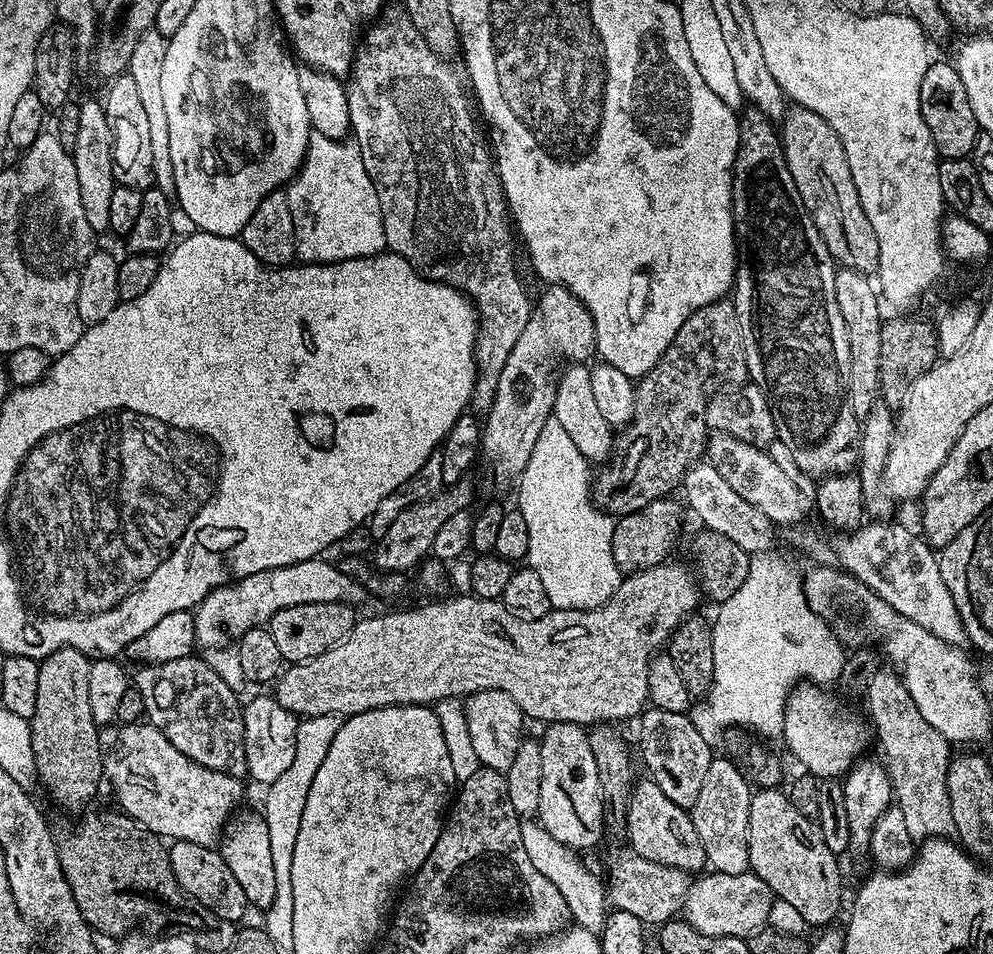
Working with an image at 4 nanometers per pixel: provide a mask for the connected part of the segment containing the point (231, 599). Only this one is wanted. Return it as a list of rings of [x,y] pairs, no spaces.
[[[324,558],[303,560],[290,566],[278,566],[274,570],[262,570],[258,574],[250,574],[246,578],[225,584],[222,588],[215,588],[201,604],[194,609],[196,621],[196,643],[204,650],[223,648],[229,642],[235,641],[246,630],[267,625],[269,618],[278,614],[278,610],[286,610],[290,606],[302,606],[303,604],[351,604],[359,605],[359,600],[365,598],[366,591],[363,585],[356,580],[340,573],[335,563],[327,564]]]

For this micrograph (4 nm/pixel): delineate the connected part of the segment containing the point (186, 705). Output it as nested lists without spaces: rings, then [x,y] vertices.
[[[193,654],[174,658],[174,662],[145,664],[137,667],[134,686],[142,694],[147,723],[155,726],[186,758],[194,758],[210,770],[237,778],[248,771],[244,757],[244,710],[241,697],[226,686],[208,664]]]

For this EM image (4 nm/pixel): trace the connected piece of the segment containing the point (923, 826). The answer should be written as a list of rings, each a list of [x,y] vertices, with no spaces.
[[[880,670],[867,690],[867,715],[875,739],[876,736],[880,739],[880,748],[888,755],[888,776],[892,779],[895,803],[906,817],[906,830],[910,830],[916,842],[955,837],[954,814],[950,812],[946,790],[948,766],[954,756],[953,745],[945,736],[938,734],[922,714],[918,714],[918,706],[914,706],[914,698],[910,698],[899,675],[892,670],[887,671]]]

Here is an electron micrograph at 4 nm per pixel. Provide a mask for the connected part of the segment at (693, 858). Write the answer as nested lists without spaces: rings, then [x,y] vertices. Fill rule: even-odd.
[[[651,778],[643,779],[635,781],[632,795],[628,798],[626,833],[632,843],[631,851],[662,866],[674,866],[689,874],[703,873],[708,859],[698,838],[698,830],[694,830],[689,809],[670,802],[670,798],[662,794],[662,790]]]

